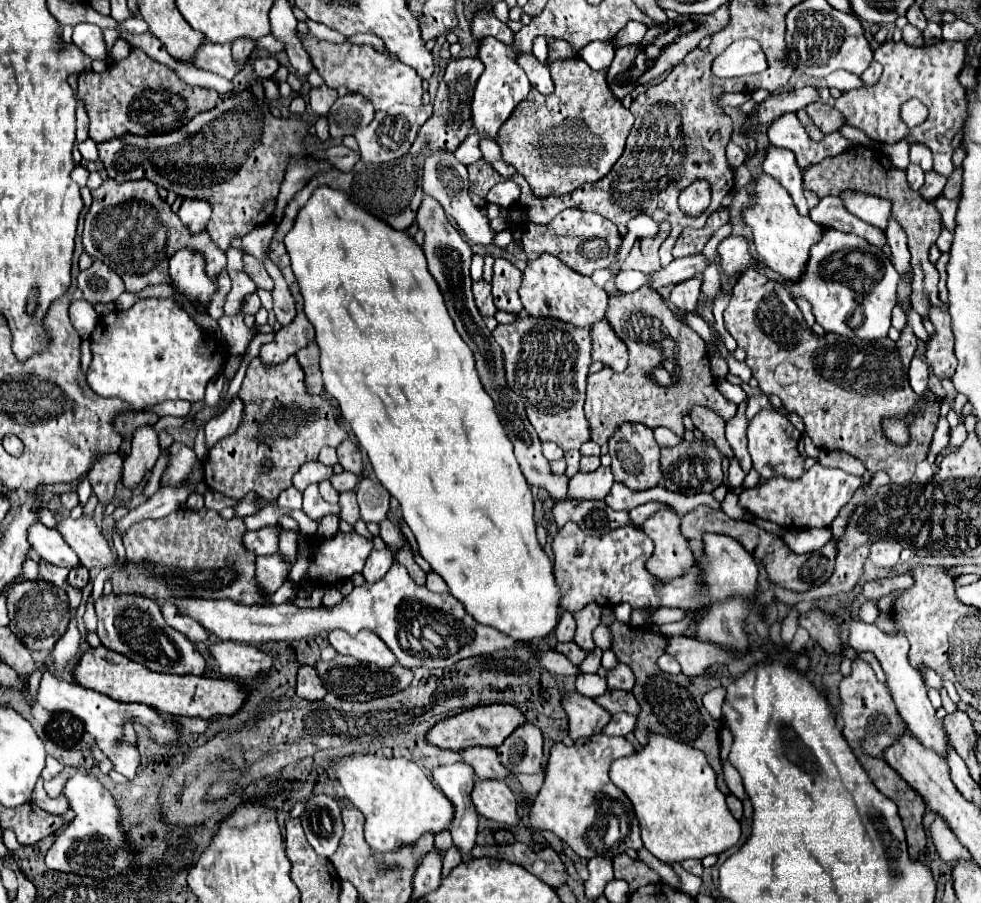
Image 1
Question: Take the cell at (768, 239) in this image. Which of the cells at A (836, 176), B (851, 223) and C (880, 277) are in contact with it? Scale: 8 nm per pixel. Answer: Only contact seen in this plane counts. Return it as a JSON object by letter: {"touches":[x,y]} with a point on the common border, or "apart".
{"A":"apart","B":{"touches":[815,222]},"C":{"touches":[807,259]}}

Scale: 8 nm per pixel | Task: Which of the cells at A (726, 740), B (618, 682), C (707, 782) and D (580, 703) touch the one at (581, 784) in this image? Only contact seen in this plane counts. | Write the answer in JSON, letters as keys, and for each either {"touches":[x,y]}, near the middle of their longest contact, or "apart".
{"A":"apart","B":"apart","C":{"touches":[625,795]},"D":{"touches":[589,737]}}

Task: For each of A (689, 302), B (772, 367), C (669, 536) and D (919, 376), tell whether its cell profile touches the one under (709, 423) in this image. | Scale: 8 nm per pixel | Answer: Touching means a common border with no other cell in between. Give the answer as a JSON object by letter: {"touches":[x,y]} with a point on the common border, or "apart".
{"A":"apart","B":"apart","C":"apart","D":"apart"}

